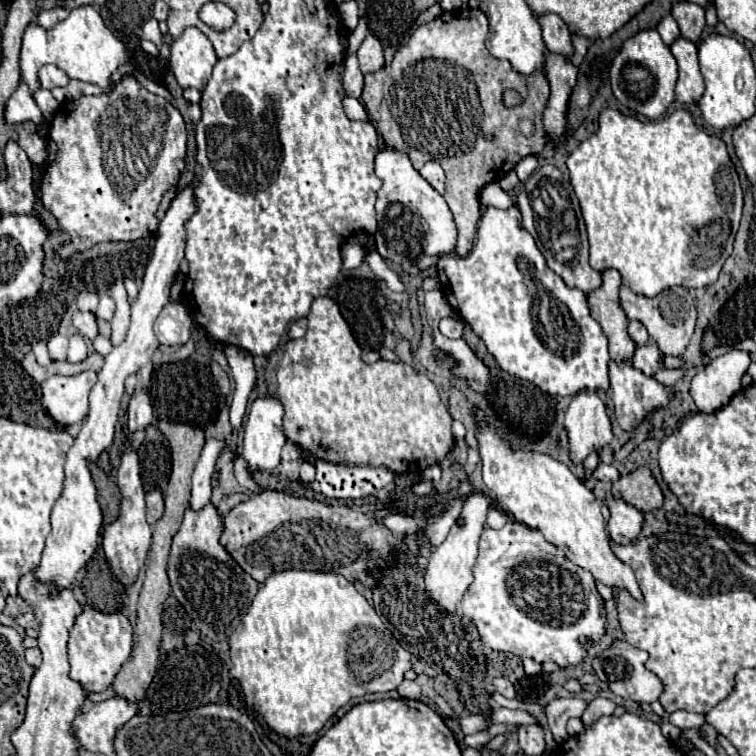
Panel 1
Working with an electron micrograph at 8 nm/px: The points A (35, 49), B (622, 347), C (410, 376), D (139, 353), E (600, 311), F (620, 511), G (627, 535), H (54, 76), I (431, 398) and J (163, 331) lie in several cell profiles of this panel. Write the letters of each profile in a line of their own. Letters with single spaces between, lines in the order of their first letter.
A
B E
C I
D
F G
H
J

